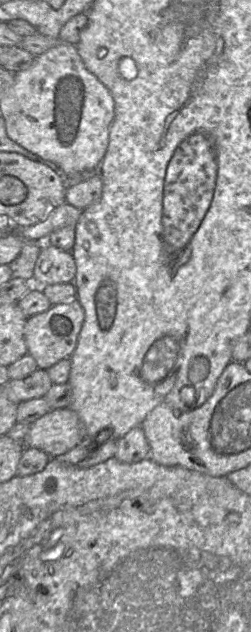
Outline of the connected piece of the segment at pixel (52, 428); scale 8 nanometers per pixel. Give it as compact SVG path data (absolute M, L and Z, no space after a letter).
M69 407L51 410L30 424L25 447L46 452L51 458L65 454L84 438L78 414Z

